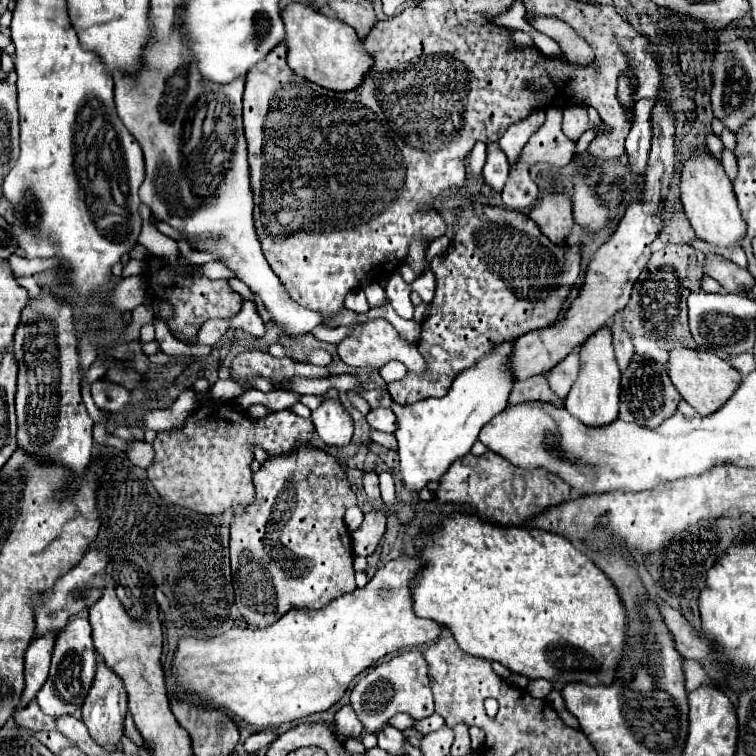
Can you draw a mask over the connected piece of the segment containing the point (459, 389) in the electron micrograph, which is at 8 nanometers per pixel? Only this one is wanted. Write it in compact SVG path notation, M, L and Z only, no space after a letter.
M501 341L495 345L489 355L479 359L473 367L461 371L453 379L447 395L441 399L423 399L411 405L397 405L386 389L376 388L364 392L363 397L371 409L393 409L399 419L395 437L399 441L403 485L409 491L423 489L431 479L439 479L455 459L465 457L477 441L481 427L507 407L507 399L515 383L511 377L513 349L515 341Z

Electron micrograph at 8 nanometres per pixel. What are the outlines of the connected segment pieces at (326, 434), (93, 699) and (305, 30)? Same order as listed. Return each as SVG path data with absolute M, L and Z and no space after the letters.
M325 399L313 413L313 425L327 445L345 447L353 435L353 417L339 399Z
M97 659L95 679L93 679L93 685L91 685L81 709L83 709L83 723L87 725L89 735L99 745L113 745L115 747L121 741L123 719L127 715L127 693L125 693L125 687L123 687L123 679L119 679L119 675L115 675L103 663L103 659Z
M291 3L281 17L287 31L287 63L295 73L329 91L351 91L361 87L363 77L373 67L373 57L363 49L363 41L355 35L353 27L337 19L327 19L301 3Z

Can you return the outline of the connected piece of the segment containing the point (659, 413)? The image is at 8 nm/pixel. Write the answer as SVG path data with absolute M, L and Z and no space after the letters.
M639 353L631 357L629 367L621 373L621 397L619 397L619 419L625 421L643 421L647 419L647 427L659 427L665 419L669 419L679 405L681 395L677 393L675 385L671 383L665 367L647 359Z

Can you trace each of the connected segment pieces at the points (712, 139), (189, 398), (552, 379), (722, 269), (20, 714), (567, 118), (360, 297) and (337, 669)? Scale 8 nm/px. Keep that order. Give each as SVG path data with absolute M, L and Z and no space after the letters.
M709 131L709 133L707 133L707 147L709 147L711 155L715 155L717 159L721 159L721 149L723 149L723 143L721 143L721 139L719 139L713 131Z
M191 387L185 388L171 408L163 411L149 411L145 415L145 429L153 431L177 431L197 404L196 393Z
M577 353L567 355L561 363L557 363L551 371L545 373L551 391L561 399L567 397L567 393L569 393L571 385L575 383L577 375L579 375L579 355Z
M707 257L705 265L703 265L705 275L717 279L721 283L721 287L729 293L741 293L747 291L751 287L751 283L755 283L755 279L751 277L751 273L739 265L735 265L733 261L725 259L725 257Z
M31 701L31 703L25 705L25 707L21 707L21 709L13 715L13 719L15 719L15 723L17 723L19 727L25 727L25 729L29 729L29 731L49 729L49 727L55 725L55 721L57 721L55 717L45 715L35 701Z
M573 105L563 109L563 133L571 141L577 141L587 129L591 129L591 125L586 107Z
M363 289L351 291L351 293L347 295L347 299L345 299L345 307L351 309L351 311L355 311L355 313L367 313L367 311L371 309L369 303L367 303L367 299L365 299Z
M399 557L383 565L363 589L341 595L323 609L291 609L265 629L249 625L245 629L229 629L211 639L181 639L173 661L173 679L185 689L187 695L191 693L201 701L217 705L219 709L229 709L255 727L281 725L327 711L343 697L349 683L361 671L371 667L387 653L401 647L431 643L439 637L443 629L439 623L419 619L413 613L409 583L419 569L421 563L417 557Z

